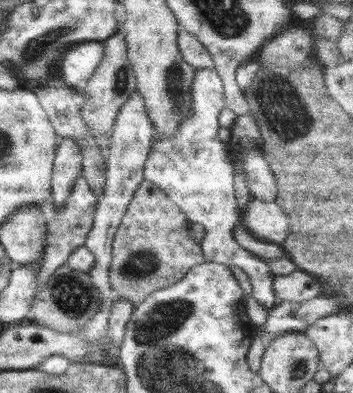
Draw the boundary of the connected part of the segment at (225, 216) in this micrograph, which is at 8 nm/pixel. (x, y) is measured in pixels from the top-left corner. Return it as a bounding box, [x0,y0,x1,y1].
[143,68,276,308]

